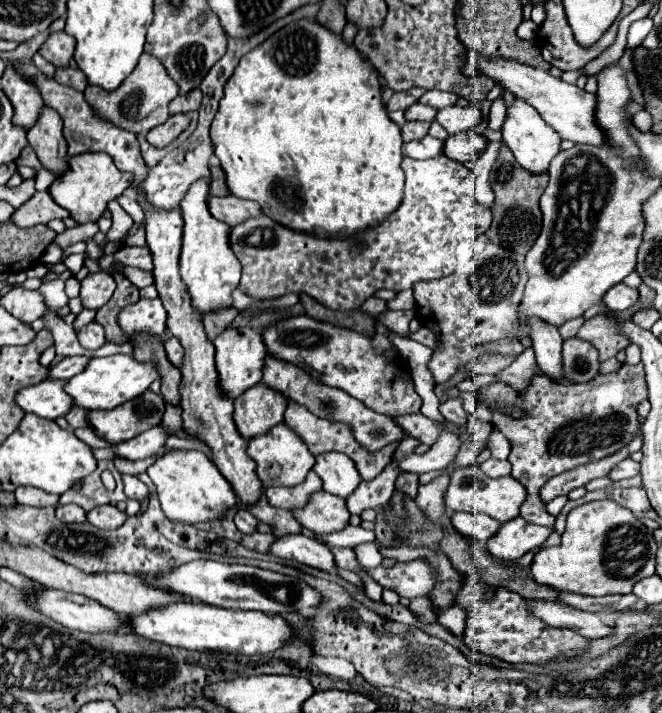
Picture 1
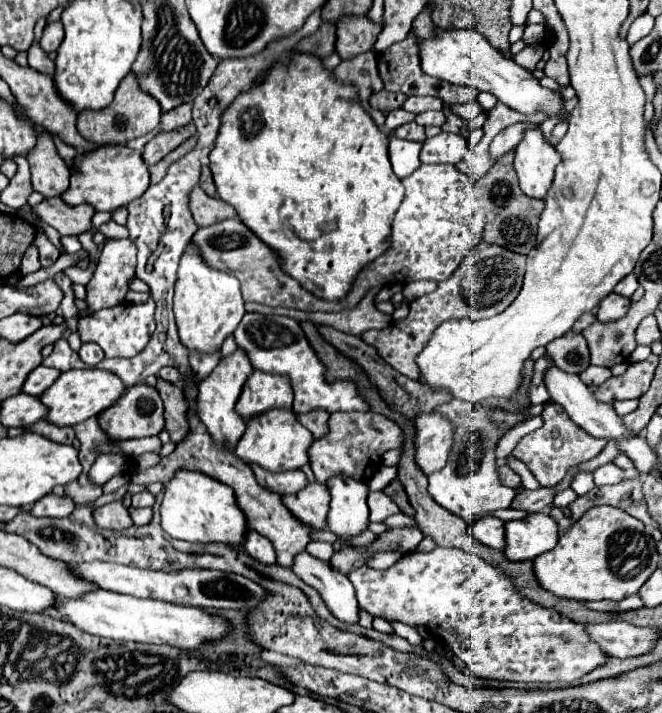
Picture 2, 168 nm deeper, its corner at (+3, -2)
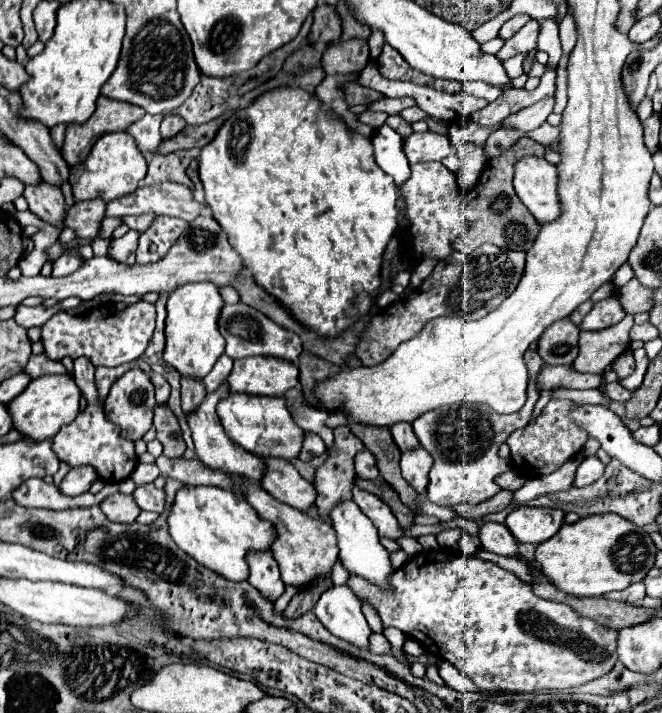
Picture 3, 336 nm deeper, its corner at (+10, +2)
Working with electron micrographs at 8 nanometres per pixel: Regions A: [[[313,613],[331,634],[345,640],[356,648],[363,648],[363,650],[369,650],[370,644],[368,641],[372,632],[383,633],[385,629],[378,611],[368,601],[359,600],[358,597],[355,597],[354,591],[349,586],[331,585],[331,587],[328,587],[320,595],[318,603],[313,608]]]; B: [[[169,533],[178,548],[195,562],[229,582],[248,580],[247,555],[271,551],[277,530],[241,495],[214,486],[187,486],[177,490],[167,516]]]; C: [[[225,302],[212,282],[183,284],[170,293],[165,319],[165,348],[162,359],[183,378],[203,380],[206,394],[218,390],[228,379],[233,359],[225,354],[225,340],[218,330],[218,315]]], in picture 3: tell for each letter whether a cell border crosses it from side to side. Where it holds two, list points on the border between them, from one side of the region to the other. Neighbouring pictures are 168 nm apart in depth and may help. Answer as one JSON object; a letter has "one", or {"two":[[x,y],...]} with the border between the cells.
{"A":{"two":[[361,600],[360,609],[372,631]]},"B":"one","C":{"two":[[224,352],[215,361],[203,379]]}}

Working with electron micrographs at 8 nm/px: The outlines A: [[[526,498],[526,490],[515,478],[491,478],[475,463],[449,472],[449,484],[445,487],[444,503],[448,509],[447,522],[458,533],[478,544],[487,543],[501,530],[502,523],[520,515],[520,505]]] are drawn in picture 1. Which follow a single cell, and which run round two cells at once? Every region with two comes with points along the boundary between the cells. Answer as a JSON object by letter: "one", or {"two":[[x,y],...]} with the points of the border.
{"A":{"two":[[448,511],[459,510],[486,513],[501,523]]}}

